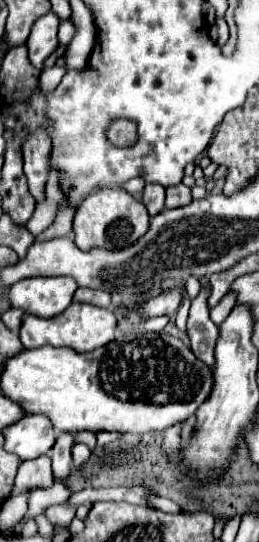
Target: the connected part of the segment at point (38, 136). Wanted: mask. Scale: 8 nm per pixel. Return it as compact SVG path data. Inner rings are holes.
M36 128L28 132L24 142L24 174L28 178L28 188L36 202L44 200L44 186L48 180L48 156L50 156L50 136L46 128Z

